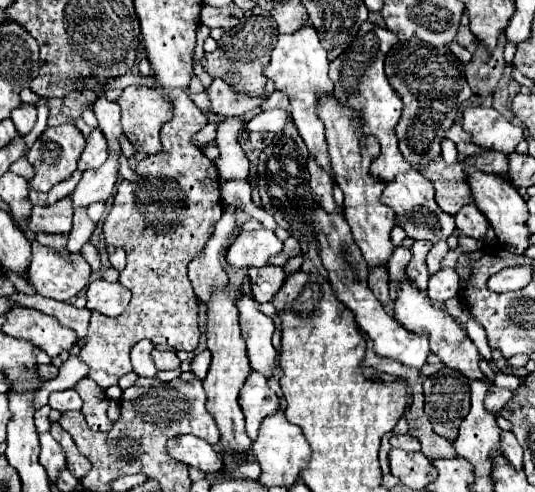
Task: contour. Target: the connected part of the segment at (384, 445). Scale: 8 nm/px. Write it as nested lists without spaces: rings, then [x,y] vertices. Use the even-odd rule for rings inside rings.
[[[388,432],[381,439],[381,445],[379,450],[379,464],[383,475],[386,475],[390,472],[388,454],[389,450],[391,449],[391,445],[389,444],[389,441],[393,435],[395,435],[393,432]]]

